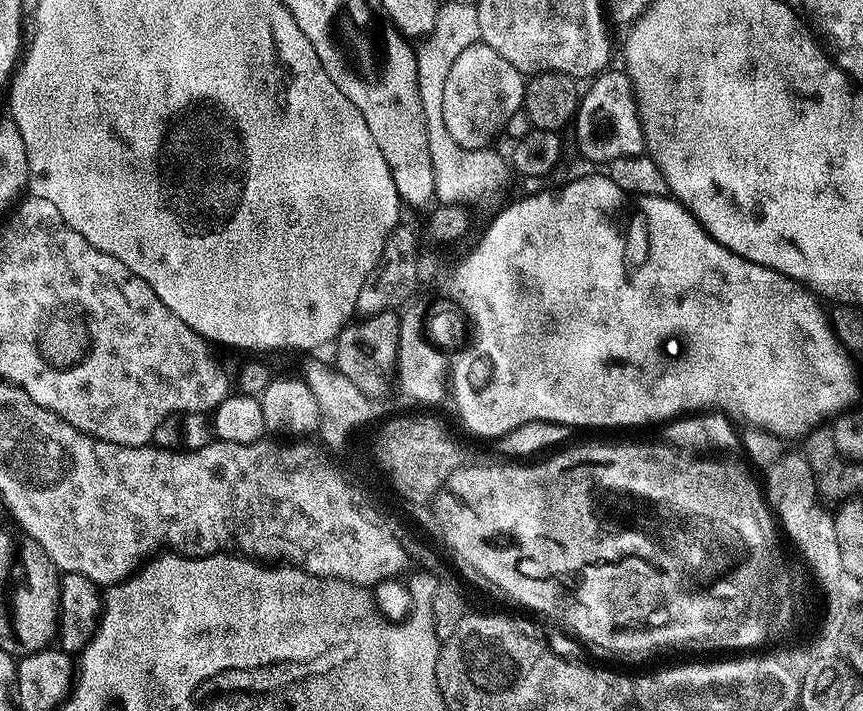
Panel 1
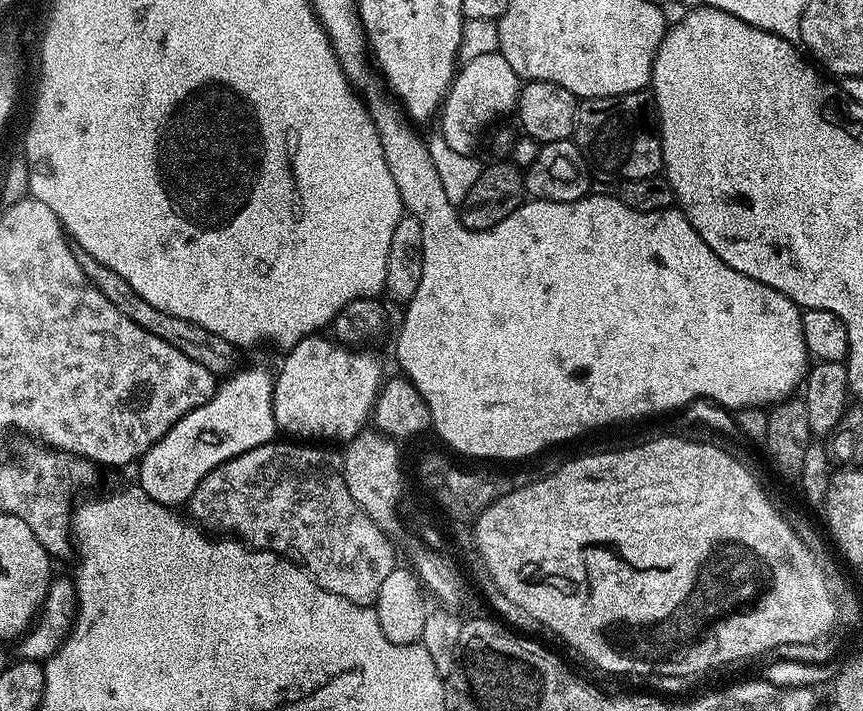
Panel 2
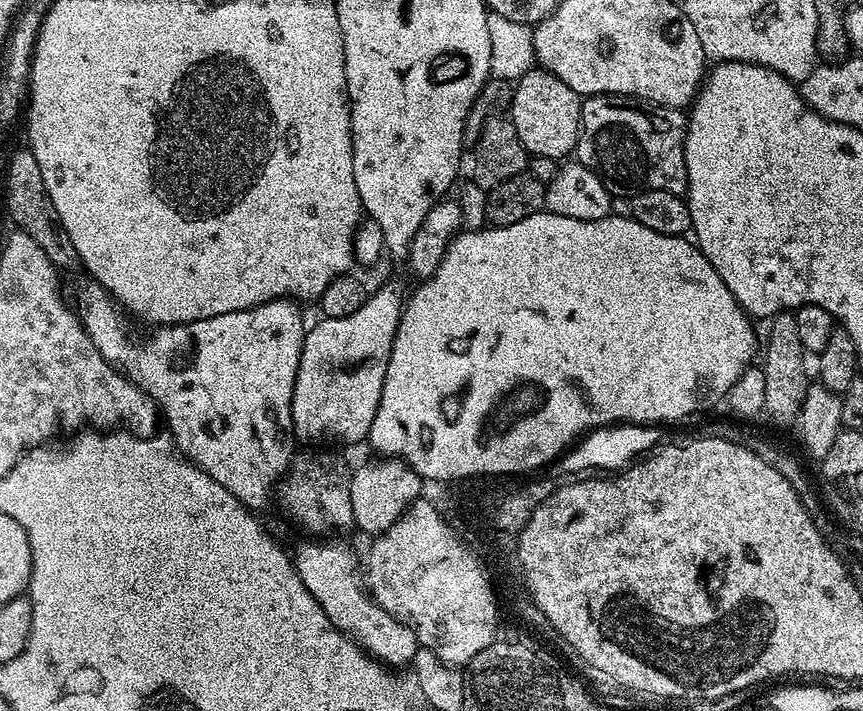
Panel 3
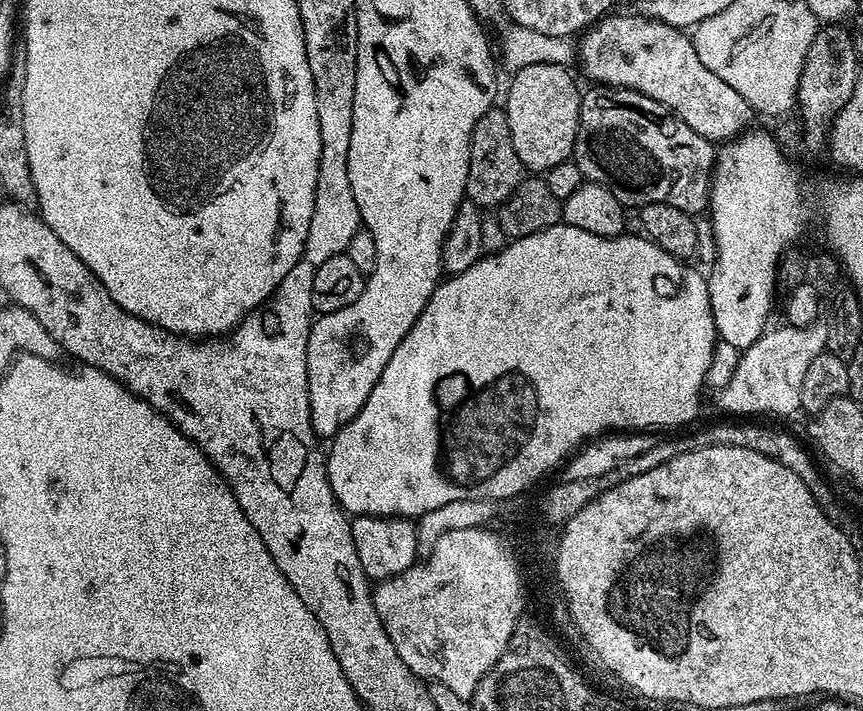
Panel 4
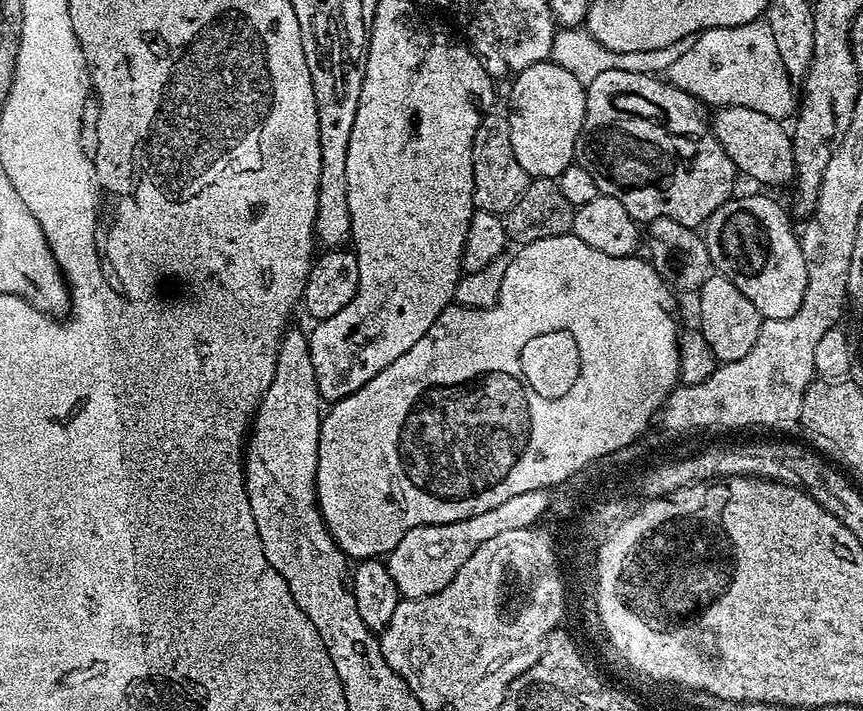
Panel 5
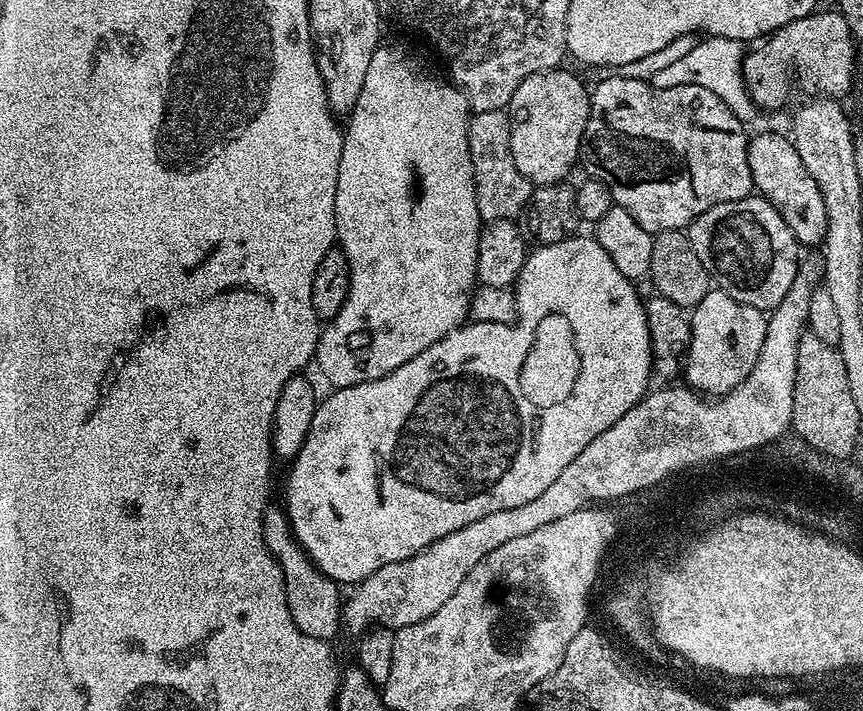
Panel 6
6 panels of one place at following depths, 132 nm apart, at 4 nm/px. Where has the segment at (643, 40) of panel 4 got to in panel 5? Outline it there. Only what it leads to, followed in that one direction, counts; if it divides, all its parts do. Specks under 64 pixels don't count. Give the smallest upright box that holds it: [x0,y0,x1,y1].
[710,106,795,188]

